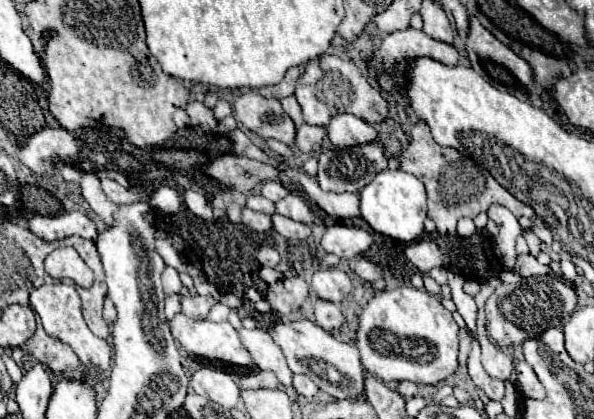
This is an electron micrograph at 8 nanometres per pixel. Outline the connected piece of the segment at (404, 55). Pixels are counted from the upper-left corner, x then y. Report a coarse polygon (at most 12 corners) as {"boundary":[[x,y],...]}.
{"boundary":[[409,28],[375,42],[367,80],[389,102],[407,104],[407,72],[429,56],[455,66],[451,44]]}

